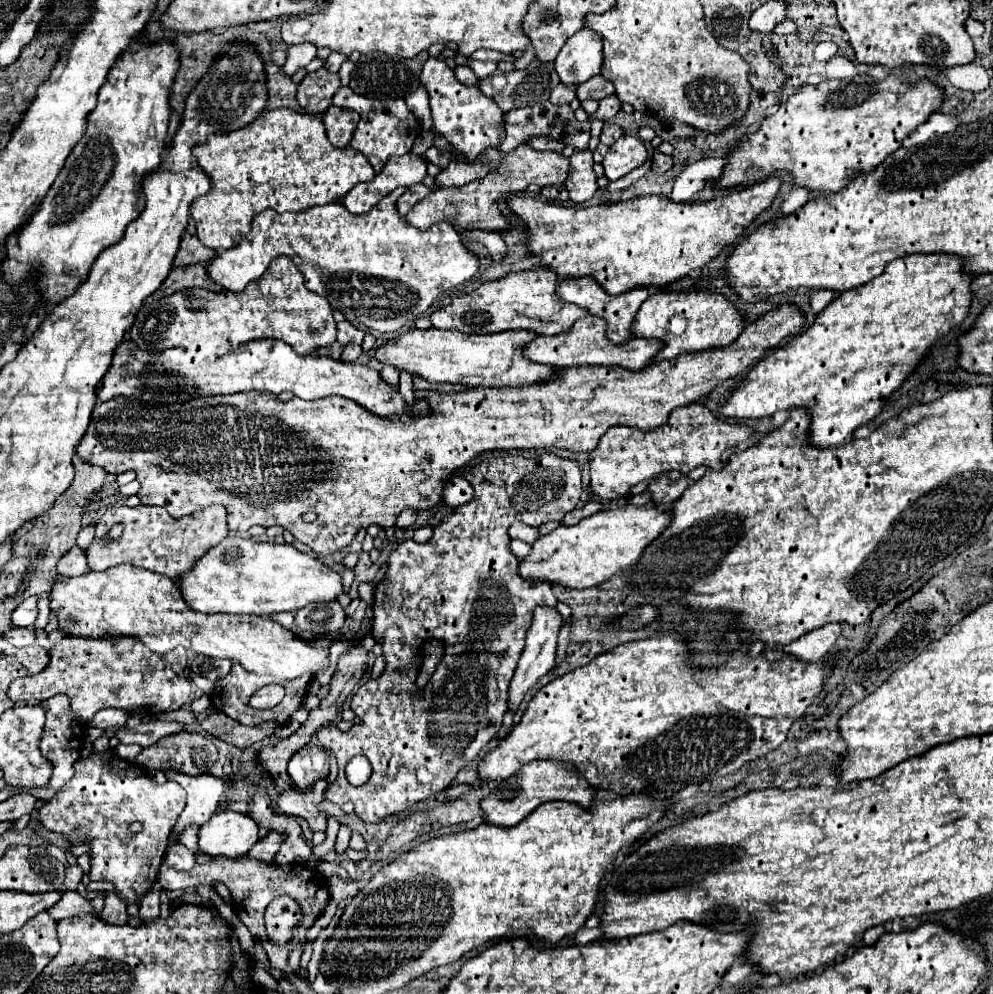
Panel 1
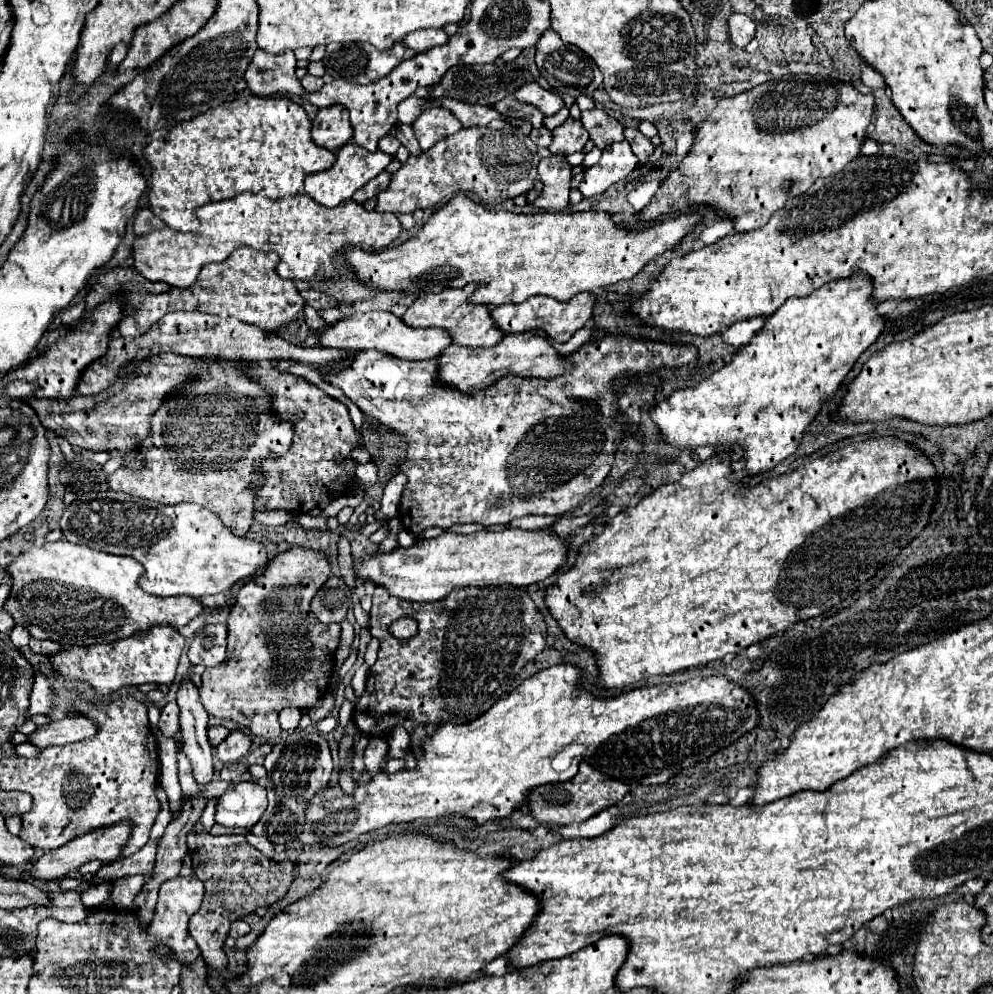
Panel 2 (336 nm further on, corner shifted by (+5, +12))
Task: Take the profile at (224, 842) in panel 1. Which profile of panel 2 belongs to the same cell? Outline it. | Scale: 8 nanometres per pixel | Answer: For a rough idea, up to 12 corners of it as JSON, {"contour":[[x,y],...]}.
{"contour":[[254,781],[232,783],[216,823],[252,829],[266,809]]}

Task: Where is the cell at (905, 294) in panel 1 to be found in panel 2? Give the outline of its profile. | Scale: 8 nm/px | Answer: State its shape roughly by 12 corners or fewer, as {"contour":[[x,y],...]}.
{"contour":[[862,271],[790,297],[650,409],[672,445],[790,457],[884,321]]}

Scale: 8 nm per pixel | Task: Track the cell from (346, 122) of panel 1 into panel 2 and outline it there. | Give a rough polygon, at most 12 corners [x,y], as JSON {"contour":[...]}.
{"contour":[[330,105],[316,113],[312,139],[338,151],[352,139],[348,111]]}

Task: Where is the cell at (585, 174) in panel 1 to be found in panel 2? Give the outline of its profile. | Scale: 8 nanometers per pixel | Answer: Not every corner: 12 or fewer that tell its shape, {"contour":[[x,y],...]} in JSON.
{"contour":[[564,155],[540,159],[536,209],[568,207],[572,165]]}

